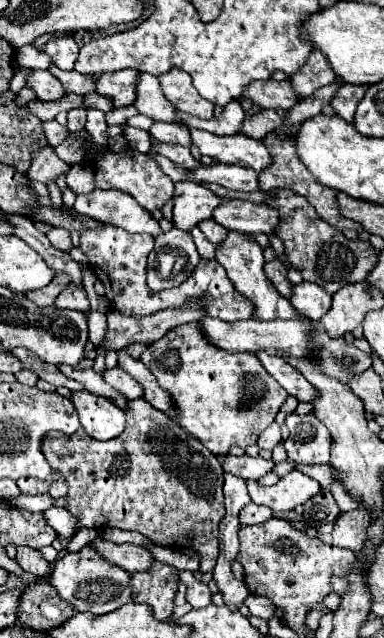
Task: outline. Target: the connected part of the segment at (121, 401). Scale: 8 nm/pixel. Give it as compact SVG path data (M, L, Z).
M58 365L58 369L60 369L66 377L82 383L86 391L90 391L90 393L94 393L94 395L110 397L112 401L116 401L118 407L126 409L126 399L124 399L114 387L110 387L108 383L104 383L102 375L94 373L94 369L78 369L78 367L70 367L70 365Z

